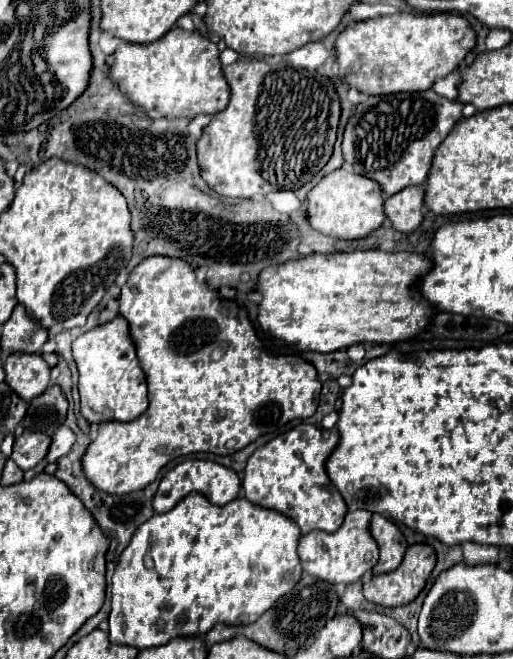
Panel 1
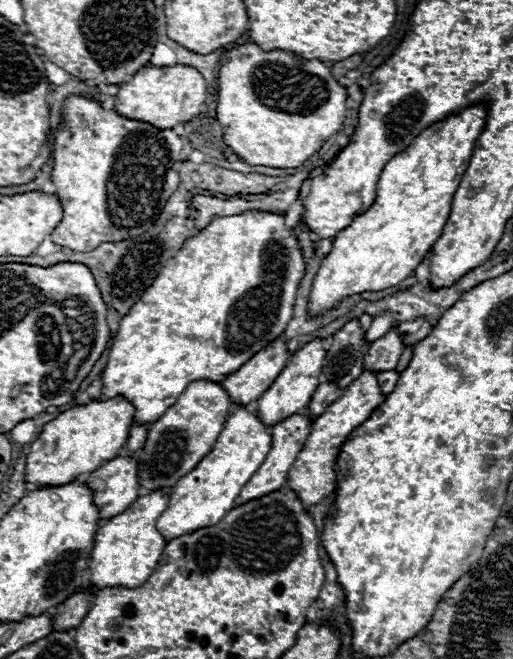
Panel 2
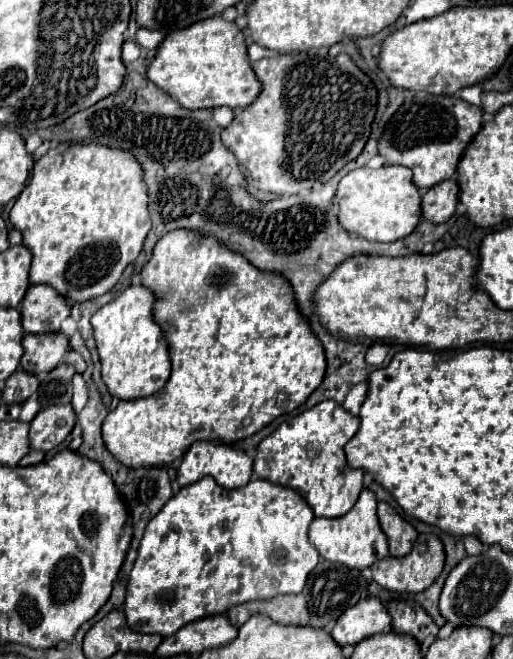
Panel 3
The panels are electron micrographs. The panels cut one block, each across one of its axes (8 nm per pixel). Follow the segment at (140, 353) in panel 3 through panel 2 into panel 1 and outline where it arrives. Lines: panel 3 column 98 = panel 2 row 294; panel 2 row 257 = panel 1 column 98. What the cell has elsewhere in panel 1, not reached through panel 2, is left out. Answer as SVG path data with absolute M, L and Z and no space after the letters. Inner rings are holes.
M122 316L100 324L78 336L72 344L72 356L78 368L80 412L90 424L102 422L132 422L148 408L146 376L138 364L134 344L128 334L128 324Z

